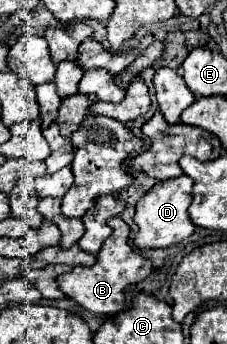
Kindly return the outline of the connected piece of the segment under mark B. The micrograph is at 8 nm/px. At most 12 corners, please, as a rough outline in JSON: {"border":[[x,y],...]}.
{"border":[[120,217],[92,267],[58,277],[64,295],[96,315],[122,311],[126,285],[152,263],[128,243]]}

